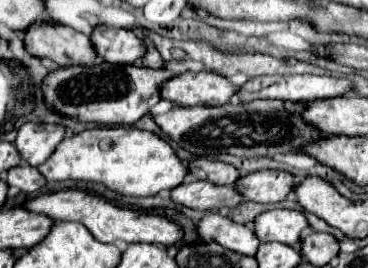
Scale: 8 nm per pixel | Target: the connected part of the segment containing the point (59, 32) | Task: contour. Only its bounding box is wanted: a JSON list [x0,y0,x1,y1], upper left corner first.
[25,24,97,66]

